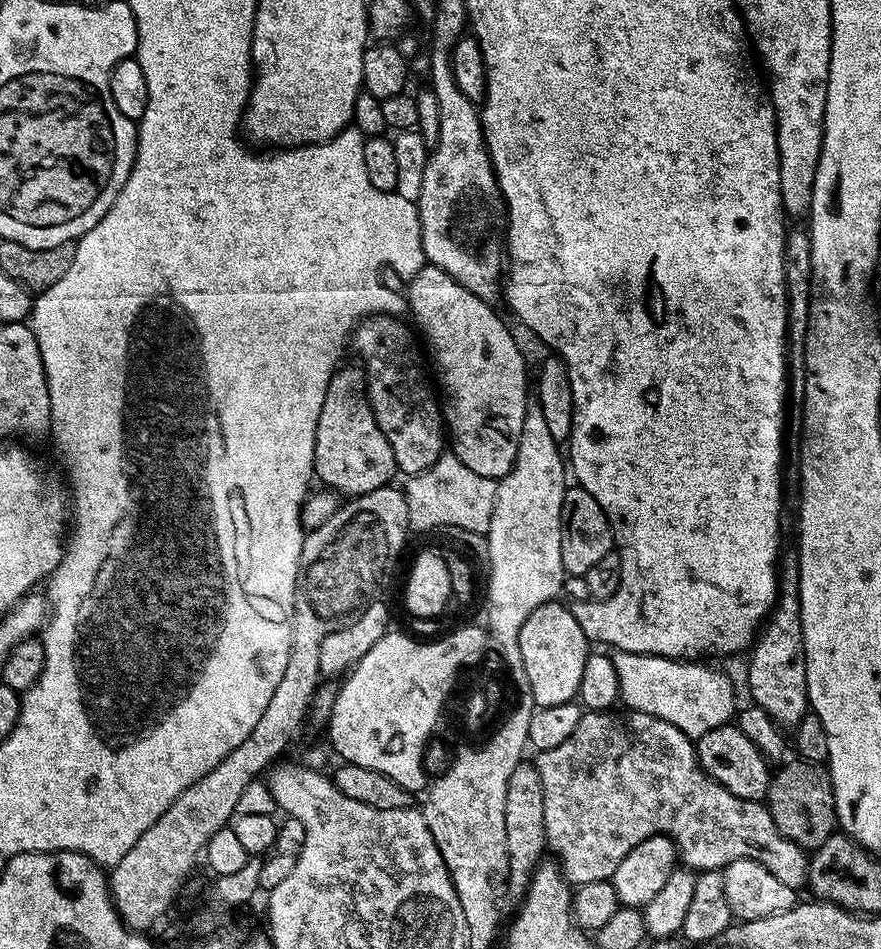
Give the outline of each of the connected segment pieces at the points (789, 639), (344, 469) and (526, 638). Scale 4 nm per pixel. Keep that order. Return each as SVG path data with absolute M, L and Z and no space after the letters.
M795 551L783 553L782 559L778 564L778 595L776 602L772 606L771 612L768 613L768 619L764 621L762 627L759 629L758 635L751 645L750 653L752 657L748 660L748 692L751 703L758 705L762 710L766 710L766 714L770 714L770 718L774 718L776 723L785 730L794 730L798 726L798 722L802 722L802 718L810 711L808 702L808 687L806 686L806 654L804 653L804 635L802 634L802 618L800 617L800 562Z
M337 367L333 374L322 402L322 414L318 414L312 470L325 489L351 498L391 485L392 475L397 475L398 469L394 450L390 450L390 442L386 442L386 434L382 434L368 401L363 367L344 367Z
M553 602L538 606L520 631L522 662L528 679L526 688L539 707L567 704L580 691L582 666L590 655L590 641L584 637L578 618L574 618L567 603Z

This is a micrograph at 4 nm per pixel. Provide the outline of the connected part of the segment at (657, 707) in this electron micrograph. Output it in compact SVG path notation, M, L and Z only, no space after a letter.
M615 650L611 657L614 670L618 670L623 707L662 718L670 722L670 726L678 726L682 734L698 738L729 723L738 711L736 688L731 678L716 668L707 668L704 665L707 663L671 660L665 656L647 656L626 650Z

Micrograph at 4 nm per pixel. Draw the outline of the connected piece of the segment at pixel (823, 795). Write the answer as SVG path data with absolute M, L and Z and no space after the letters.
M799 758L789 759L777 768L780 769L772 772L766 797L770 818L774 818L774 826L778 826L780 833L790 838L790 842L794 842L799 848L820 848L822 842L833 836L838 828L832 776L824 764L812 764Z

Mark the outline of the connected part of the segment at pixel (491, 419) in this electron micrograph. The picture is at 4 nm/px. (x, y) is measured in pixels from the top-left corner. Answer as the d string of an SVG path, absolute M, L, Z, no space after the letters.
M425 263L424 268L422 270L418 270L418 274L414 274L414 278L410 281L407 281L406 288L408 288L408 292L406 291L406 308L407 311L410 313L412 312L412 316L414 319L416 319L415 327L418 329L420 327L419 335L422 337L424 335L424 340L426 343L428 343L428 352L430 355L432 355L432 364L434 367L436 367L436 376L435 379L438 381L438 388L439 391L442 393L442 411L444 413L444 423L446 425L446 432L447 435L450 437L450 448L451 451L458 457L459 460L462 462L466 462L466 466L470 466L470 470L474 470L474 474L478 474L482 478L490 478L491 480L499 482L500 479L502 479L506 474L510 474L510 470L514 466L514 458L518 454L518 440L522 438L522 422L526 418L526 410L528 409L528 405L530 403L530 372L528 376L528 368L526 365L524 365L524 356L522 353L520 353L520 348L518 345L516 345L516 340L514 337L512 337L512 332L510 329L507 328L506 325L503 324L502 321L500 321L500 316L498 313L495 312L494 309L492 309L493 305L489 303L487 300L483 300L482 298L478 298L478 294L470 294L470 290L466 290L466 286L462 286L458 282L454 282L454 278L450 278L450 274L446 274L446 270L442 270L441 268L435 268L430 263Z

